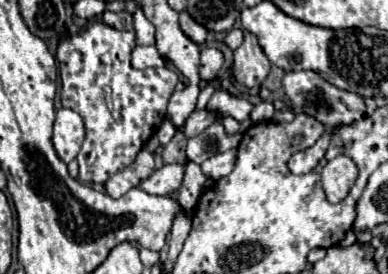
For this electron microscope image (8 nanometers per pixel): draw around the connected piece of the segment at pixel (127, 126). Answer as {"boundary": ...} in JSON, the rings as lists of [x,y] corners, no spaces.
{"boundary":[[[94,21],[86,31],[72,35],[57,48],[62,105],[80,113],[86,125],[86,139],[76,157],[82,183],[106,183],[114,173],[128,167],[166,119],[166,105],[178,77],[166,66],[134,69],[130,65],[134,47],[134,31],[116,31],[104,21]]]}

